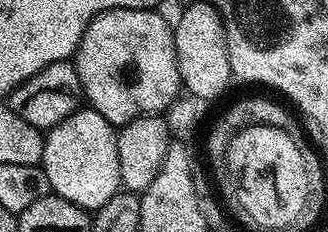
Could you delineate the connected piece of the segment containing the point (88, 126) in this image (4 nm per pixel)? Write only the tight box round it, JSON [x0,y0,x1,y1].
[40,108,122,212]

